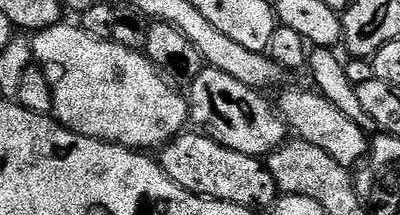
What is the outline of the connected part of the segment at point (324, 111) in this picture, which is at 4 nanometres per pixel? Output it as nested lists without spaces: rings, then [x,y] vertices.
[[[285,88],[284,94],[278,101],[278,112],[289,130],[292,129],[299,140],[306,143],[314,143],[321,151],[326,151],[330,159],[337,161],[343,169],[351,170],[359,166],[360,160],[368,154],[370,144],[369,134],[362,131],[362,127],[356,126],[351,119],[346,119],[334,103],[330,103],[321,93],[308,89],[288,89]]]

